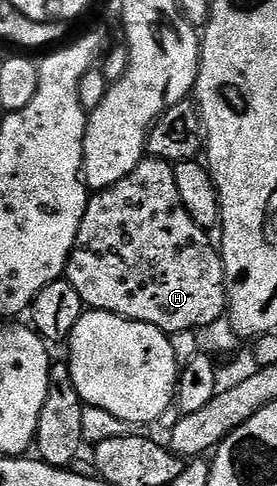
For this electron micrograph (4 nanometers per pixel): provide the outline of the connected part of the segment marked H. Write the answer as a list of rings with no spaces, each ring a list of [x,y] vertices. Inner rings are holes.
[[[148,156],[121,183],[98,190],[88,200],[71,258],[67,260],[65,280],[81,295],[88,310],[100,309],[130,321],[149,323],[168,335],[203,331],[206,325],[215,325],[222,317],[224,320],[228,312],[223,259],[207,237],[210,237],[208,230],[193,223],[189,211],[185,211],[185,203],[181,203],[174,164]]]

